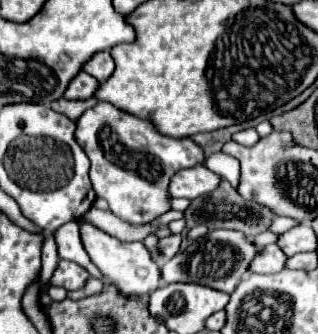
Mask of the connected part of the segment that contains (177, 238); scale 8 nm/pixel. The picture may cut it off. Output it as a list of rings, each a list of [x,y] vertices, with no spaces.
[[[171,234],[171,236],[159,240],[159,248],[163,250],[165,258],[175,256],[179,252],[179,246],[181,246],[181,234]]]

